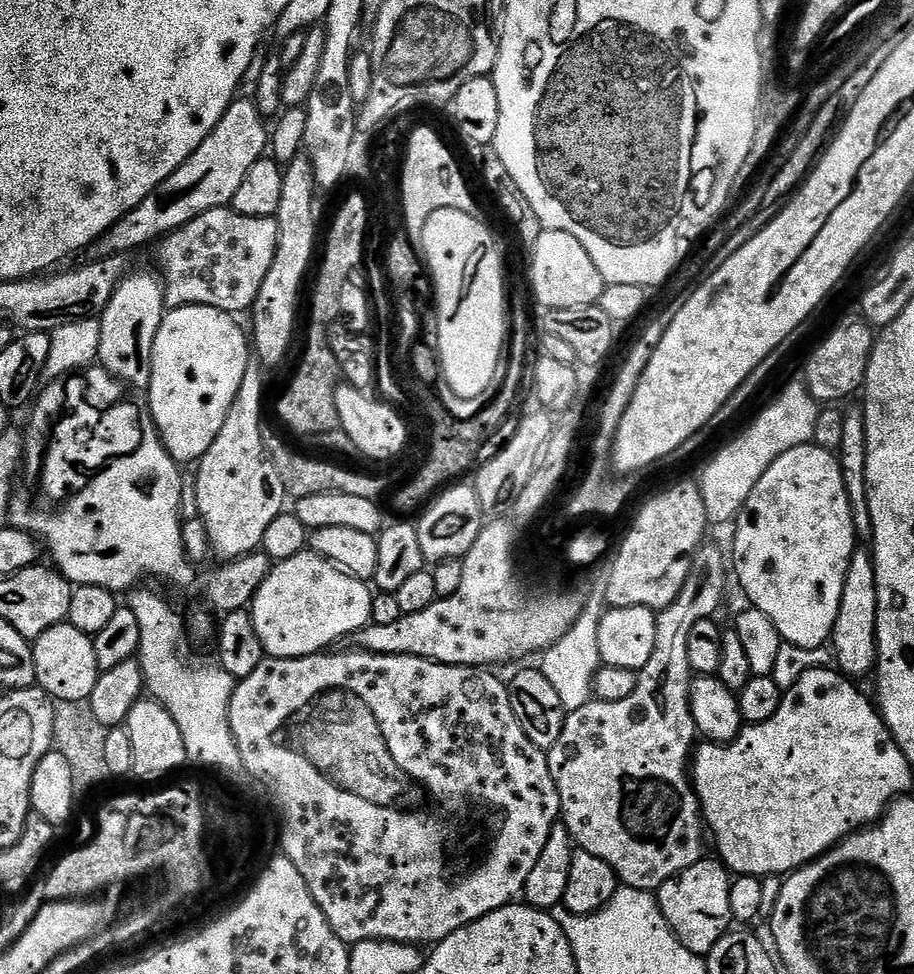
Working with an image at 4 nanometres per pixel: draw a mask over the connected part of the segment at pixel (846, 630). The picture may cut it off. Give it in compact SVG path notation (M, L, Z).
M857 550L852 553L852 561L846 570L846 582L842 586L842 602L838 606L838 618L830 641L834 664L849 678L864 676L876 667L876 623L878 622L878 590L876 589L876 567L872 553Z

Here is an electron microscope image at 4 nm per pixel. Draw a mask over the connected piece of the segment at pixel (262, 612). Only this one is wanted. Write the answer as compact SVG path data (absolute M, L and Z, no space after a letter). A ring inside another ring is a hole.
M305 550L294 558L279 561L262 582L250 605L254 630L258 630L258 638L271 659L297 660L303 656L314 656L331 649L335 645L332 643L343 636L355 637L357 632L372 623L370 606L373 595L373 589L365 581L343 572L316 552Z

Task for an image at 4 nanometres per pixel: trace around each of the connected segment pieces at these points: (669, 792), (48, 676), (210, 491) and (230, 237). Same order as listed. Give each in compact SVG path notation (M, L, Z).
M711 542L700 547L692 557L692 569L678 598L674 598L670 606L659 609L654 654L650 654L650 662L640 669L634 694L622 698L622 702L593 698L586 706L567 713L558 742L554 742L554 746L546 752L560 799L562 827L568 831L579 851L602 858L602 862L614 870L617 881L626 888L655 893L667 880L706 856L706 825L700 811L700 800L690 779L690 757L698 733L688 701L694 673L686 654L686 642L692 627L717 615L715 612L724 600L728 576L730 580L725 549L723 552L715 548Z
M62 623L46 630L32 644L32 657L36 671L36 684L43 688L53 701L90 698L94 682L101 670L94 658L92 637L82 634L70 623Z
M249 359L246 374L242 378L242 386L238 386L238 394L234 398L234 406L230 406L230 414L226 414L226 422L222 422L222 430L218 430L218 438L214 438L214 446L206 450L206 454L198 462L200 468L196 472L194 487L197 490L197 510L199 519L204 521L210 534L213 553L224 562L231 562L255 553L264 543L266 526L274 522L280 513L285 511L286 493L282 486L282 478L278 478L278 470L274 470L272 461L264 451L266 429L260 423L264 420L264 374L258 359Z
M231 206L226 208L215 208L214 210L206 210L206 214L198 214L198 218L194 218L190 222L186 222L186 226L176 228L173 232L168 233L159 241L160 253L157 254L156 260L160 263L159 275L162 277L164 285L164 303L169 309L185 308L186 306L210 306L214 310L222 310L229 314L247 313L258 297L258 292L262 287L262 282L266 279L266 274L270 271L270 266L275 256L275 248L278 246L278 222L275 216L267 216L266 218L254 218L246 214L238 214Z

